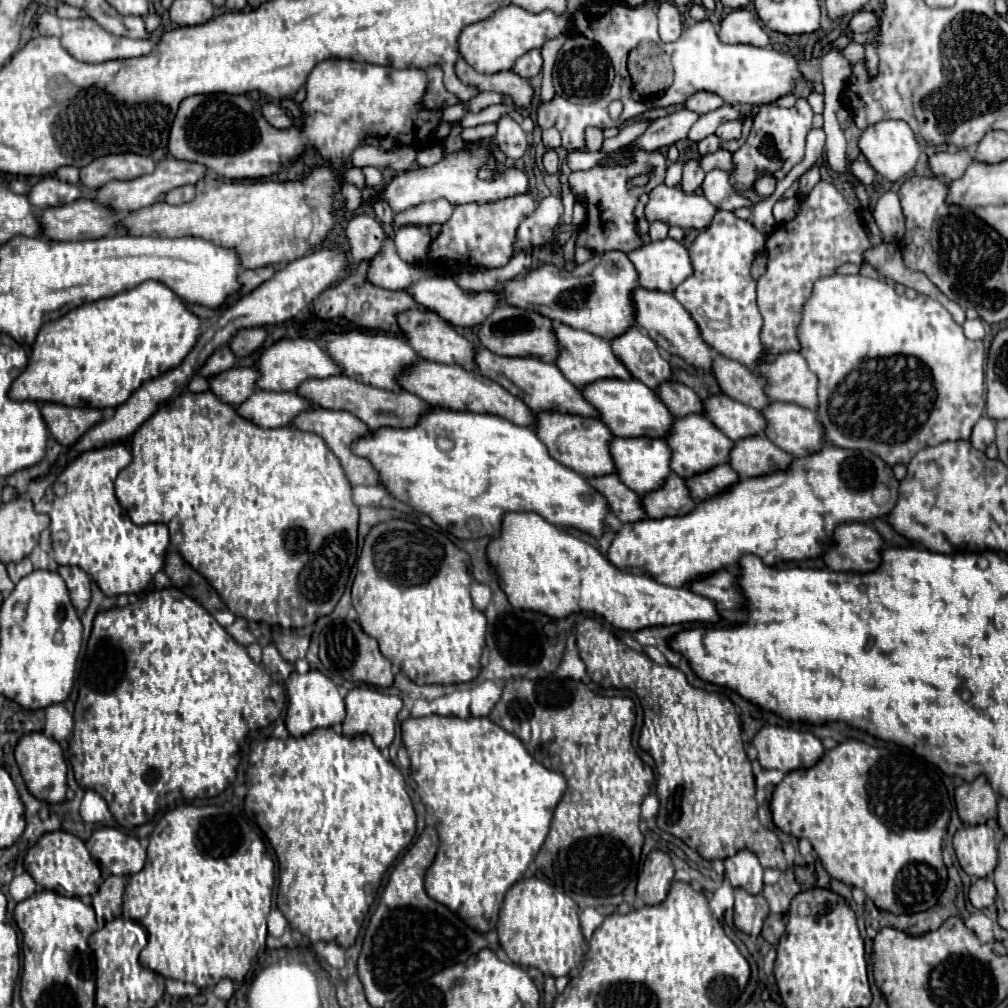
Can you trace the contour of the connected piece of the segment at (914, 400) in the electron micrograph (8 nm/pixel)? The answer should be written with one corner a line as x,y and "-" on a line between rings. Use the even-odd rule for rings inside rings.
829,276
815,282
813,296
803,306
803,320
799,324
799,342
801,354
807,360
809,368
819,376
819,420
825,426
825,440
839,448
849,450
871,450
875,456
881,456
885,464
907,466
909,460
927,446
937,446
947,440
969,440
971,428
983,416
985,410
985,346
981,340
969,340
963,334
963,328
949,316
949,312
929,296
917,296
913,300
895,292
891,284
883,278
867,276

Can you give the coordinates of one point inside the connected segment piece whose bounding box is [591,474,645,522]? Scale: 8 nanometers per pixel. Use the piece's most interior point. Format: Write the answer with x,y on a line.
623,502

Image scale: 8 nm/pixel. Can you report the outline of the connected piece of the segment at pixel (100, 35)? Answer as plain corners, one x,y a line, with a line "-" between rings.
43,12
37,18
37,28
43,36
57,36
61,40
61,46
75,60
81,60
81,62
107,62
107,60
117,60
117,58
135,58
135,56
149,54
155,46
151,40
129,40
125,36
113,36
91,18
63,20
51,12

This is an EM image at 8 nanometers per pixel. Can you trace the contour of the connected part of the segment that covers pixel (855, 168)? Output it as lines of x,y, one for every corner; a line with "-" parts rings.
853,160
853,162
849,162
849,168
851,168
851,172
853,172
863,184
871,184
871,182
875,180
875,170
873,170
867,162

